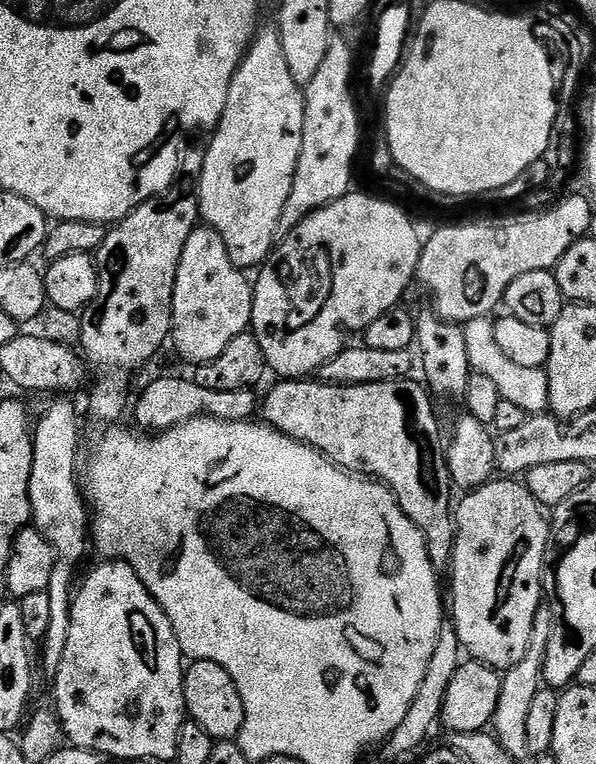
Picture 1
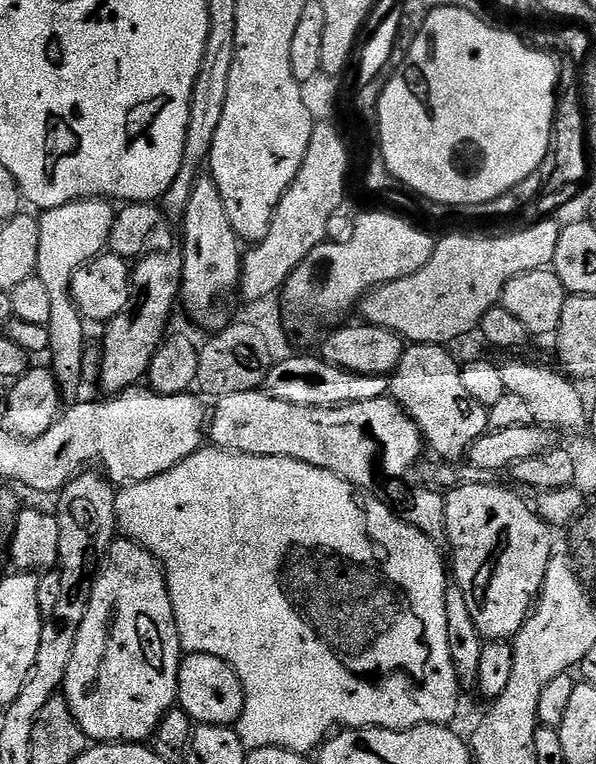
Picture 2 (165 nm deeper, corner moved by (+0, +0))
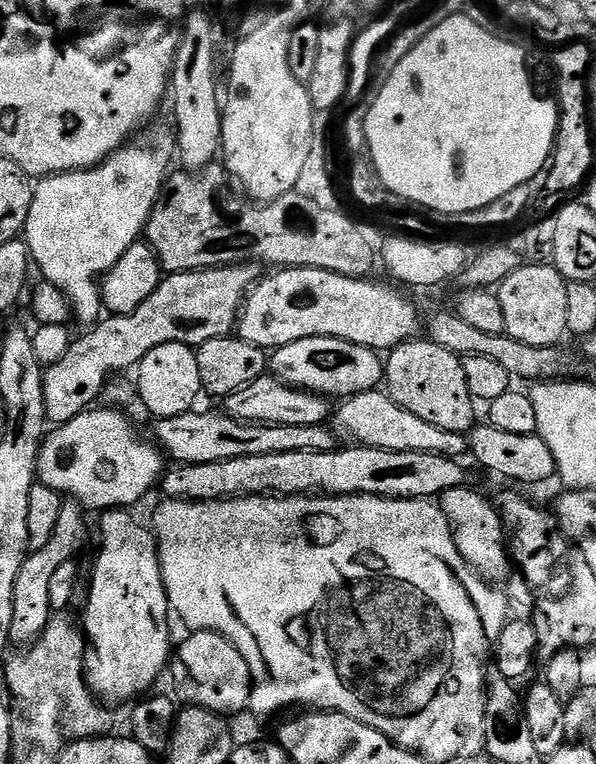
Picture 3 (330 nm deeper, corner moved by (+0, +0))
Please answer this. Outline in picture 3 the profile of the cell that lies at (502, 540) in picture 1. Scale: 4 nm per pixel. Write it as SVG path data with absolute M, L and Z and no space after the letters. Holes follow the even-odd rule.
M465 486L463 488L455 488L454 490L446 490L439 496L438 503L442 514L448 519L448 525L452 531L454 542L458 546L462 558L468 563L468 567L471 568L476 575L489 582L500 582L496 580L506 579L508 571L513 571L514 564L510 559L510 544L506 539L506 529L504 524L500 521L493 501L491 499L487 500L482 493L475 492L472 486Z

